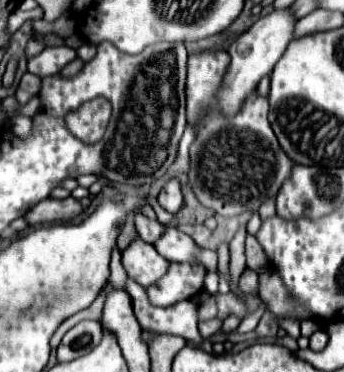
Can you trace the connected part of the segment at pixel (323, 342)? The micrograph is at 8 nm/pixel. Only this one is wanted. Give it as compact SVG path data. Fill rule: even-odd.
M318 330L318 332L314 332L312 336L310 336L310 348L314 350L314 352L320 352L322 348L325 348L328 342L328 334L324 330Z

